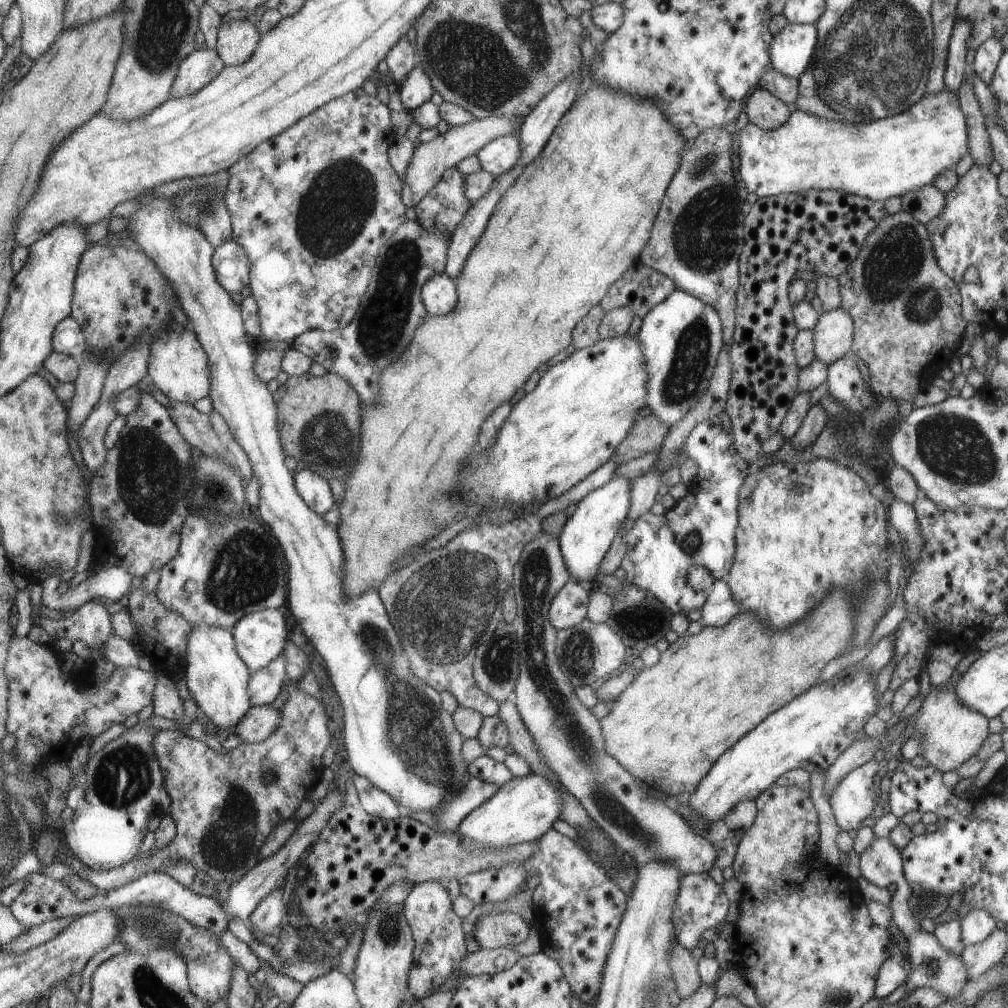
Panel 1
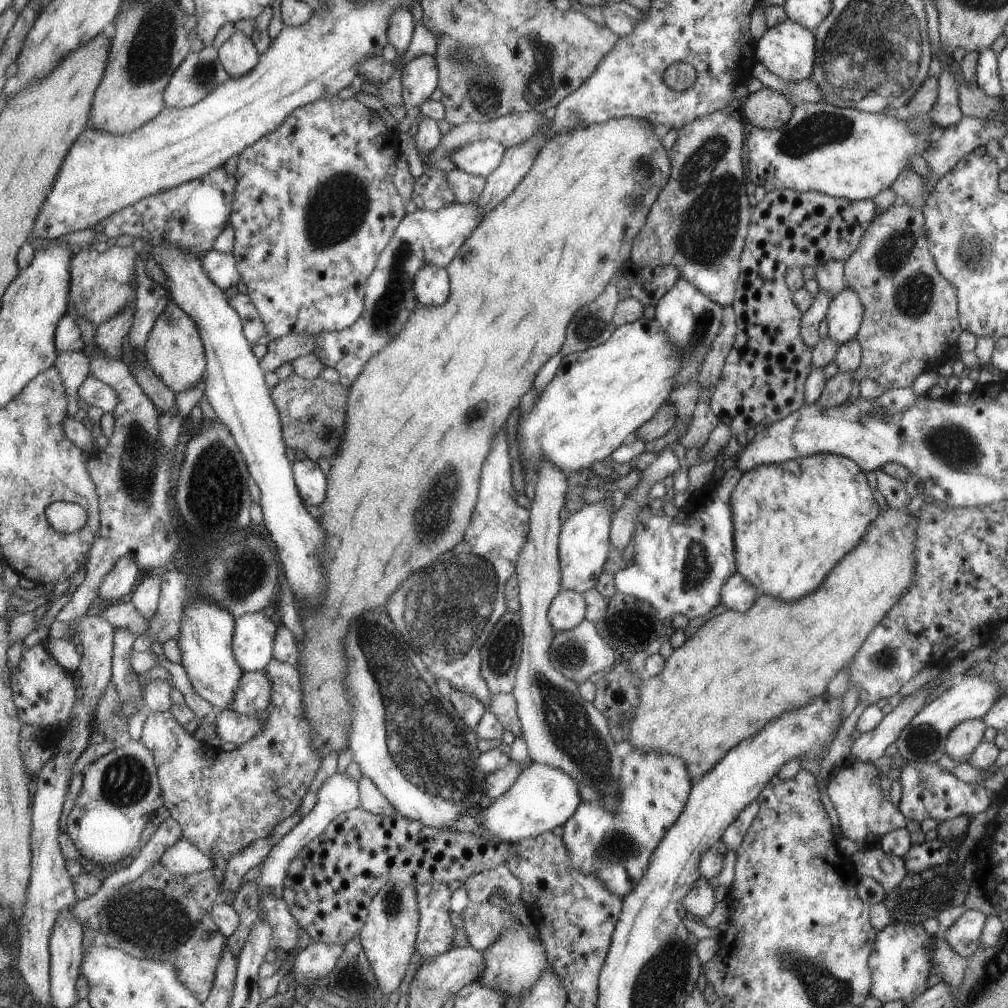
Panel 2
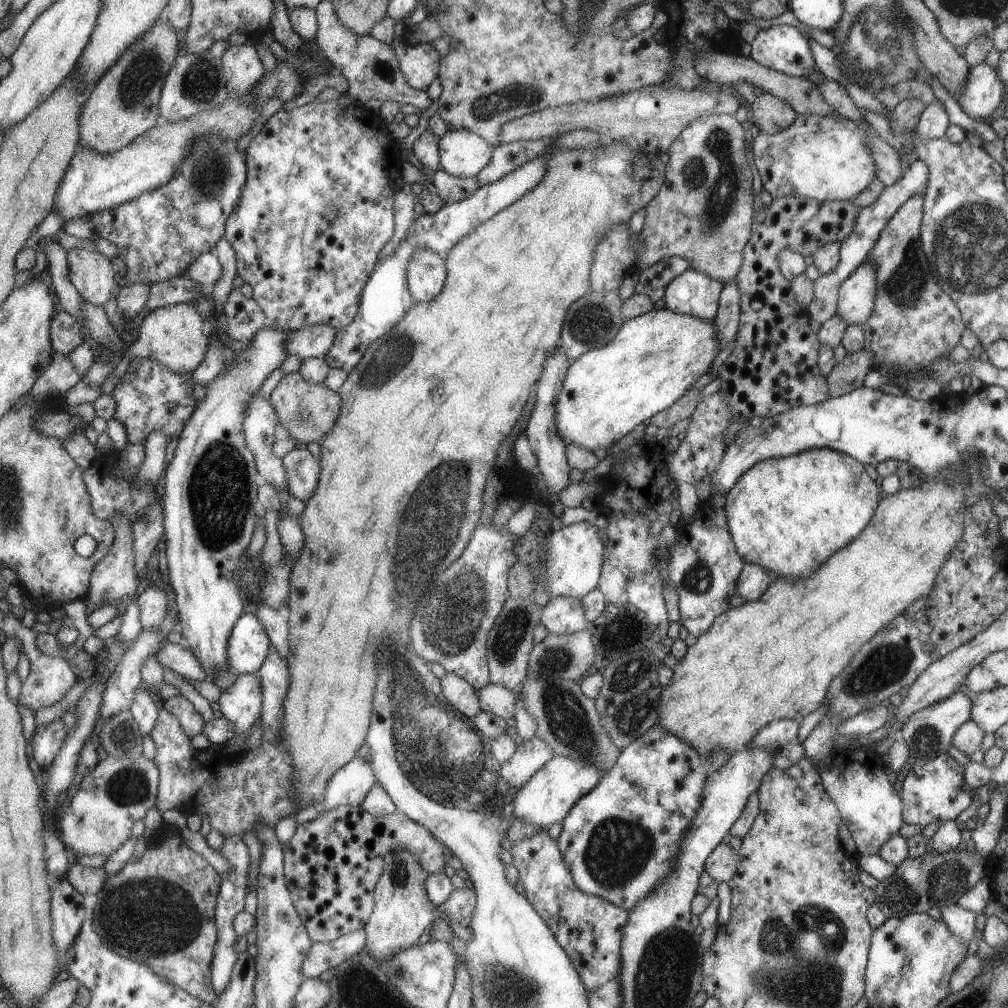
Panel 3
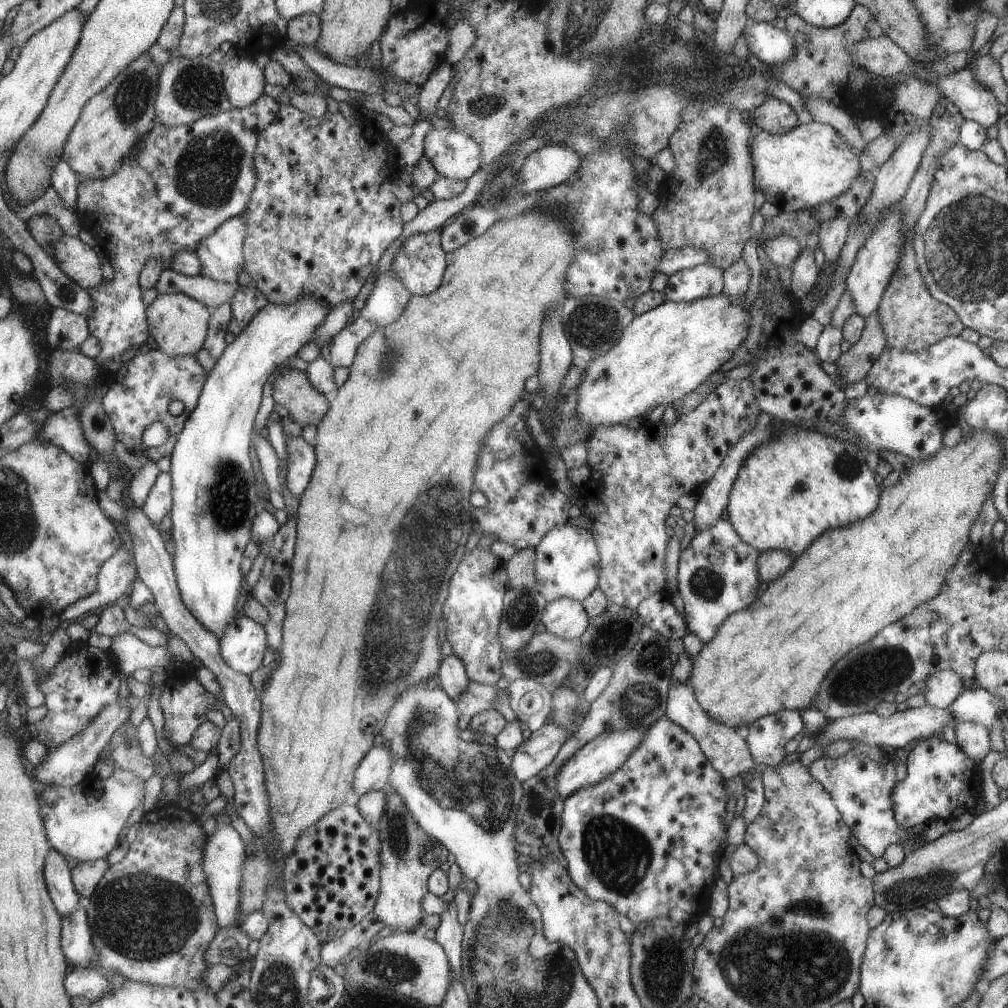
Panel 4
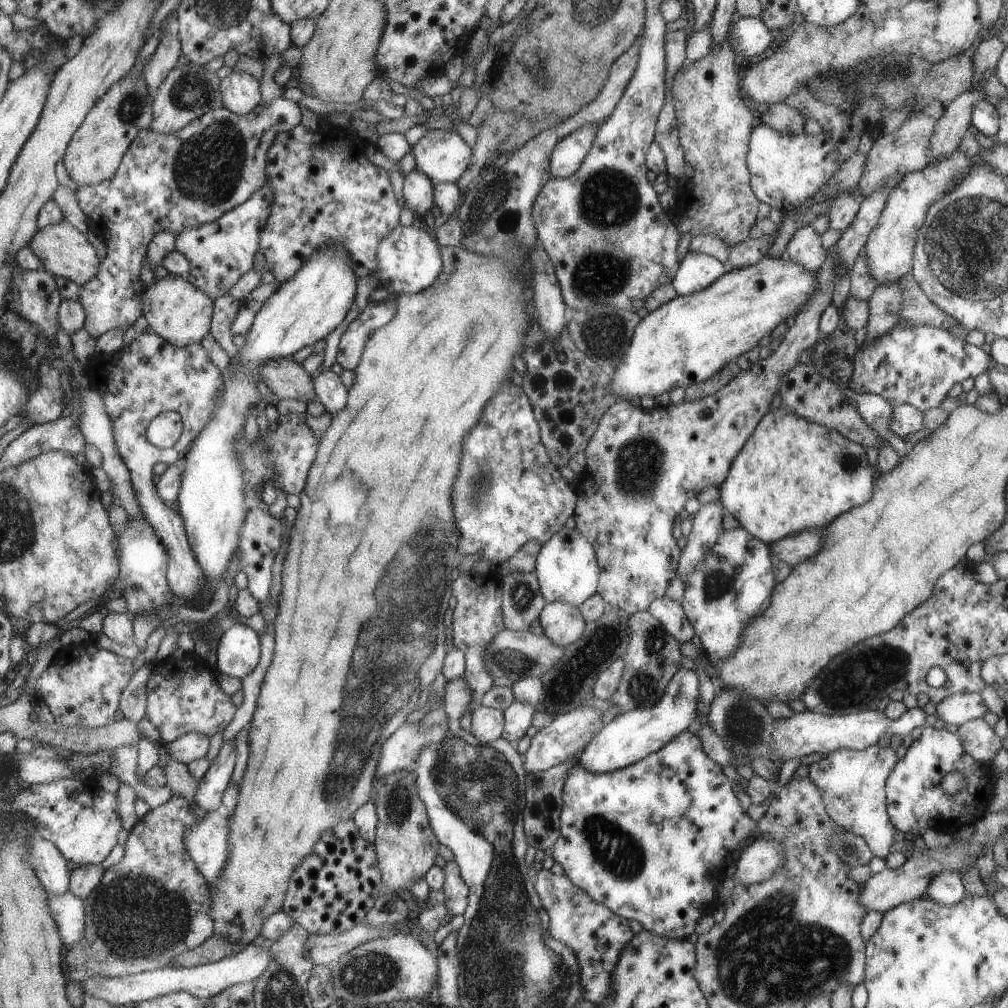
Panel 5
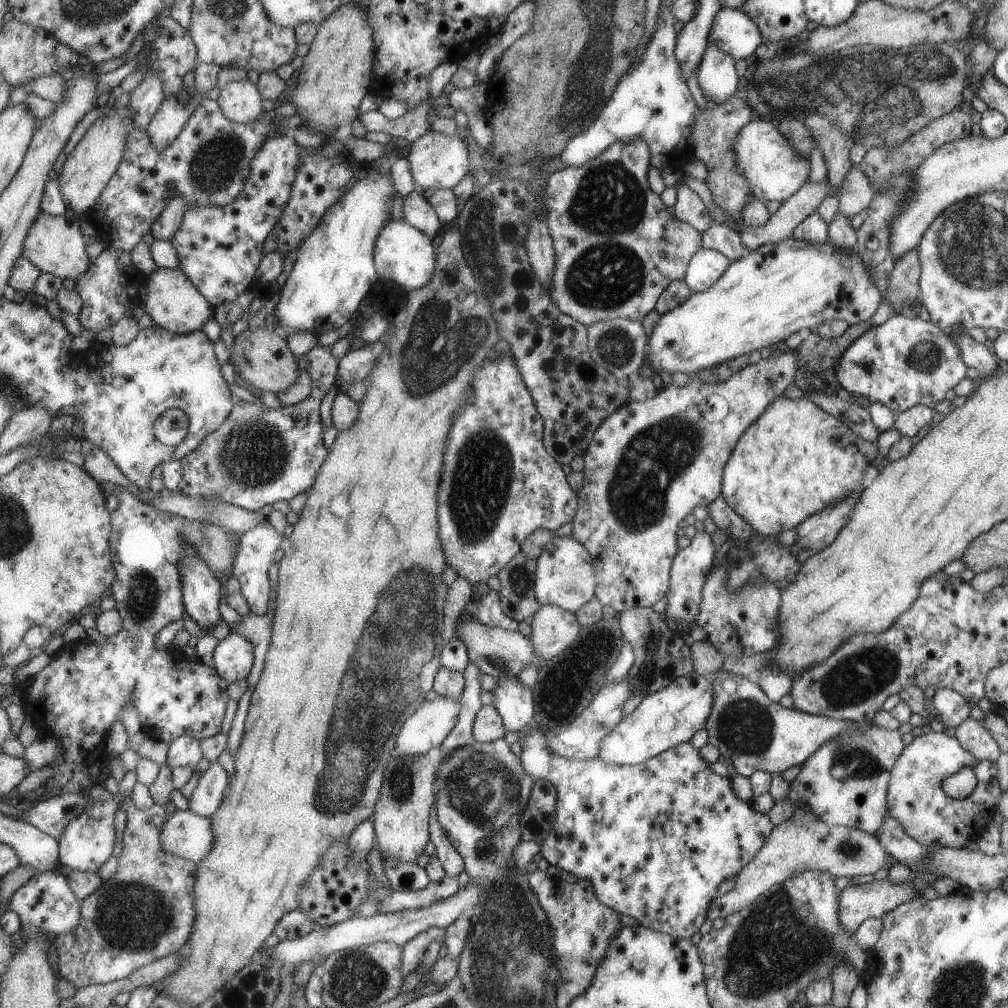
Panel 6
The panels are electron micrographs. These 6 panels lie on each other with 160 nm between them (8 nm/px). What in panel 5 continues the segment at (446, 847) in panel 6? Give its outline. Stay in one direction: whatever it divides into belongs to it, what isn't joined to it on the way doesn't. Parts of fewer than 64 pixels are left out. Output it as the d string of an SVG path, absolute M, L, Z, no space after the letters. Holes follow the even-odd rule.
M456 858L447 862L444 866L446 872L446 883L444 891L447 893L448 899L446 907L448 912L453 916L456 914L464 914L468 907L468 896L470 888L467 886L463 878L459 863Z

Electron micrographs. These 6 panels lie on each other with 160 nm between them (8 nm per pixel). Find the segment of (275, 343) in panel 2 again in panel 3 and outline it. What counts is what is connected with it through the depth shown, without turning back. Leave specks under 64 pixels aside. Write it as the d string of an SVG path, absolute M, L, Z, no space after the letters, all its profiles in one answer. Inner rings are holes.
M330 324L307 325L288 334L286 351L305 360L309 357L325 357L334 347L338 329Z

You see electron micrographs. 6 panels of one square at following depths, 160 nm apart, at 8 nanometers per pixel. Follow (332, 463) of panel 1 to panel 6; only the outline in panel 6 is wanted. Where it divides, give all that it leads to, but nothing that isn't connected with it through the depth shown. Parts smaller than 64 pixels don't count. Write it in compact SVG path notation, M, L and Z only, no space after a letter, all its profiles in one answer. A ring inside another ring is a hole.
M260 328L254 331L245 329L235 337L235 343L230 351L231 360L239 376L261 390L270 390L279 394L299 380L298 358L289 346L287 337L281 331L274 331L270 328Z

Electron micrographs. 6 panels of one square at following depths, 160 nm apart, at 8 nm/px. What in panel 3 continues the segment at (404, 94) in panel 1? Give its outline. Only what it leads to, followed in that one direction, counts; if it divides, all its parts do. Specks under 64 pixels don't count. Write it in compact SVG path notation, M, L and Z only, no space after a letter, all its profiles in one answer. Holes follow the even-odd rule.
M398 39L394 41L393 48L409 84L417 90L427 91L440 76L440 52L431 45L431 42L424 41L412 45Z

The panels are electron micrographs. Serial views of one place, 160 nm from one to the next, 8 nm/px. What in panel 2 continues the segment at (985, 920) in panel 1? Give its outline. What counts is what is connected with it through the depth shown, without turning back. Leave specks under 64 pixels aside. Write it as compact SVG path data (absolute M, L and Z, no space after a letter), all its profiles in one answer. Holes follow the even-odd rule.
M979 910L964 911L941 937L951 946L951 950L963 958L968 958L978 948L986 916Z

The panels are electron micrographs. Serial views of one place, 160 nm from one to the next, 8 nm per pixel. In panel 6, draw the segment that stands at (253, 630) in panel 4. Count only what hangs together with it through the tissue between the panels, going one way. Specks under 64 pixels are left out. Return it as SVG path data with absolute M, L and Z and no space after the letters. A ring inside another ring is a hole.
M232 631L217 644L213 653L214 667L229 684L245 680L254 667L255 647L248 637Z

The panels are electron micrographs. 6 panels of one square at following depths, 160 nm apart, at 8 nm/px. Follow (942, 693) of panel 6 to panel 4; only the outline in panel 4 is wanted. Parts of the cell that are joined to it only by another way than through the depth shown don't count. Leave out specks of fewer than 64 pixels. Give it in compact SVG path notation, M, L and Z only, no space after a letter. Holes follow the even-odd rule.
M977 687L975 690L963 689L949 704L949 710L952 713L954 722L973 721L990 728L994 721L999 718L1001 712L1007 711L1007 701L997 697L990 691Z

